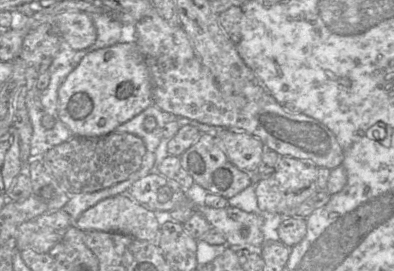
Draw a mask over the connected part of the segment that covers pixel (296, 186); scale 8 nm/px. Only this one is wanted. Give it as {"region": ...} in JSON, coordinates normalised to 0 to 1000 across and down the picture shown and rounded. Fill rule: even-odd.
{"region":[[[718,576],[698,631],[647,672],[662,790],[718,790],[807,705],[807,616],[789,594]]]}

